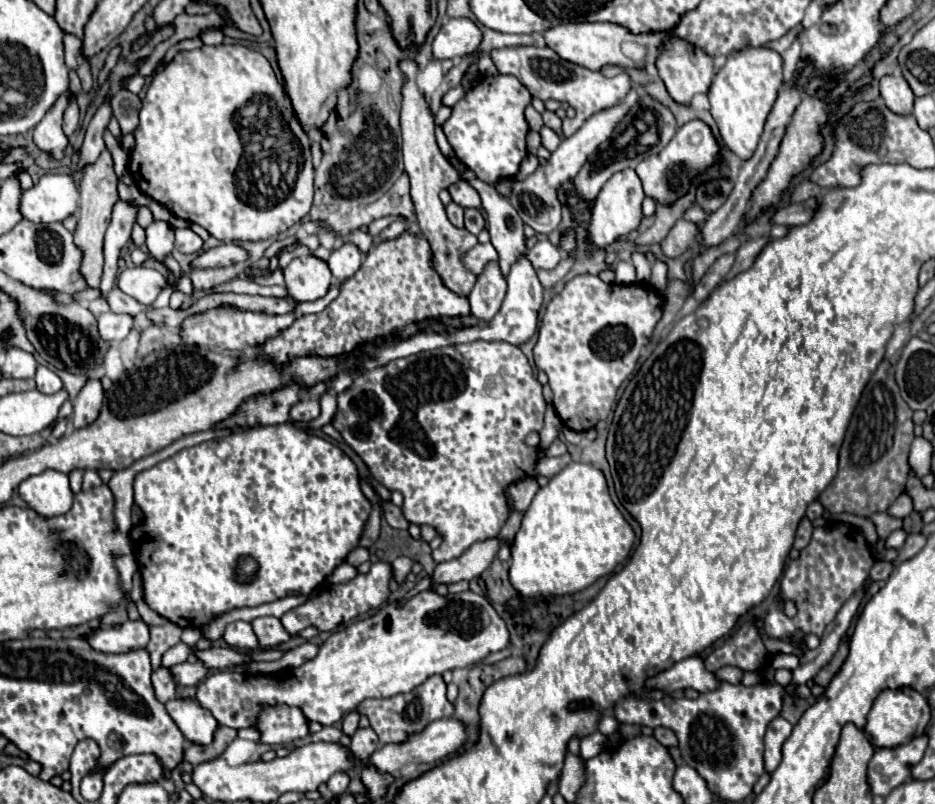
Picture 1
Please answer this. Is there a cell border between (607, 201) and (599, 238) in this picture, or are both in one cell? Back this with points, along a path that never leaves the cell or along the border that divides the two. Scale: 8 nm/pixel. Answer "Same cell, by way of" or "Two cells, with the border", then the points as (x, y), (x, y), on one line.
Same cell, by way of (611, 215), (599, 234)

